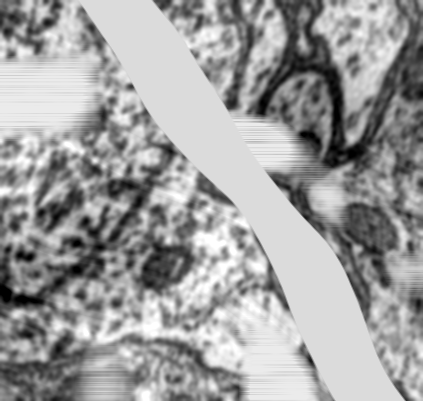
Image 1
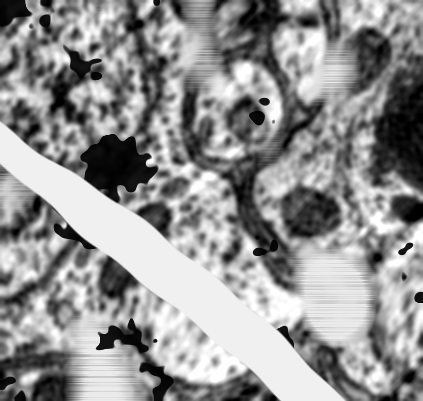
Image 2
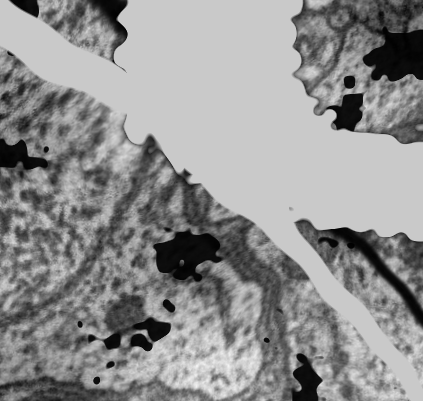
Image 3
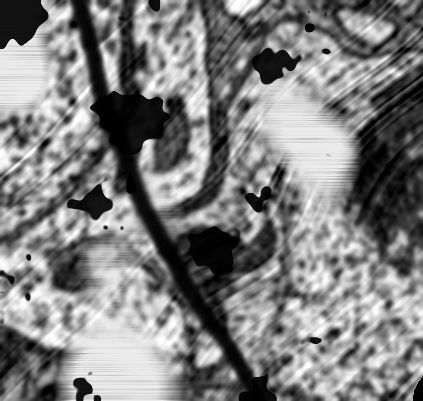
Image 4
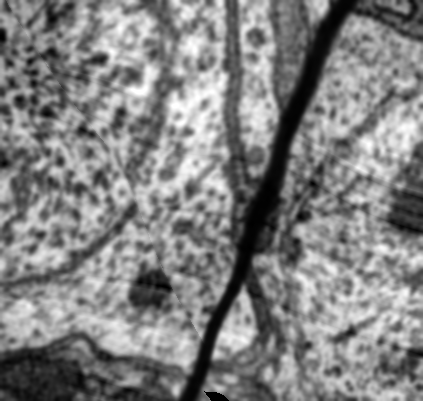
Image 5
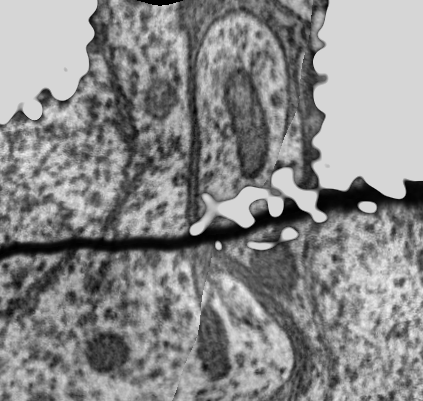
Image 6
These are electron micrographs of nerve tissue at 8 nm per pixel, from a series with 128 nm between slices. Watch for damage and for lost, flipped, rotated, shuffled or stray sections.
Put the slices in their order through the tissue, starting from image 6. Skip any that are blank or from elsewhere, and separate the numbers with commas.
6, 5, 4, 3, 2, 1

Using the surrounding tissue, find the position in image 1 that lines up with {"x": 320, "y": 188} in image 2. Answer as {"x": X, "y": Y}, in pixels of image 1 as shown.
{"x": 365, "y": 199}

